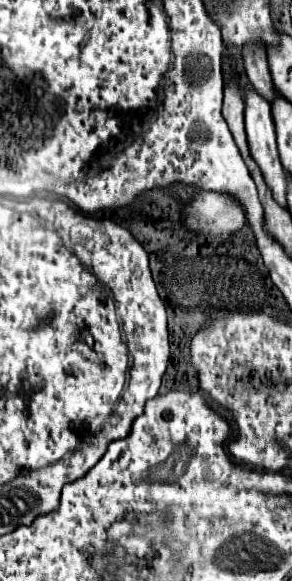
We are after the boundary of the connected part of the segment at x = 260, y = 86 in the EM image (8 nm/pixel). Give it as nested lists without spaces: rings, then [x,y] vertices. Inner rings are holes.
[[[245,45],[243,47],[243,59],[245,59],[247,77],[249,77],[249,83],[253,85],[253,89],[263,99],[273,103],[275,87],[273,87],[273,79],[269,73],[269,65],[267,65],[267,55],[263,53],[263,49],[253,47],[253,45]]]

